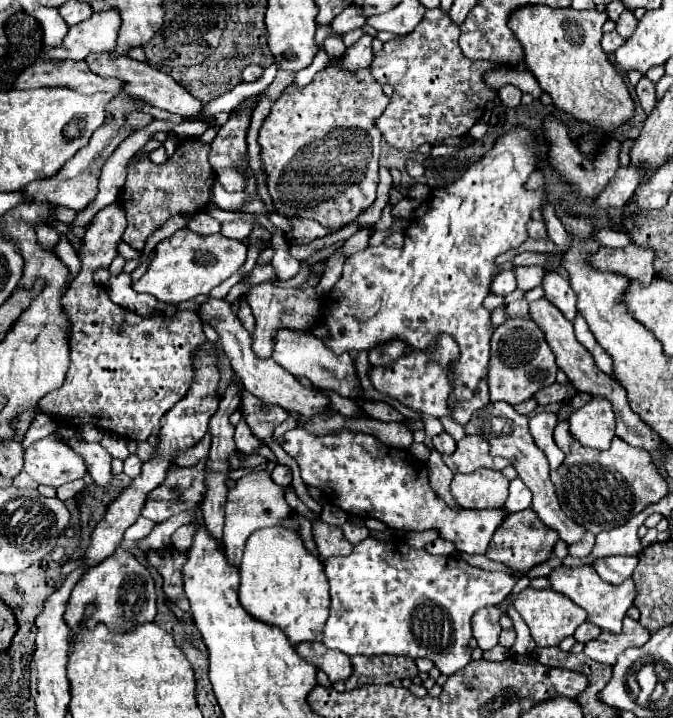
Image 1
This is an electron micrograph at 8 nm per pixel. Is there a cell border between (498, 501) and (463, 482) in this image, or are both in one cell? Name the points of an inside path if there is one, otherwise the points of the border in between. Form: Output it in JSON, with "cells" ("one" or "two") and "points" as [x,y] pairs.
{"cells":"one","points":[[485,484]]}

